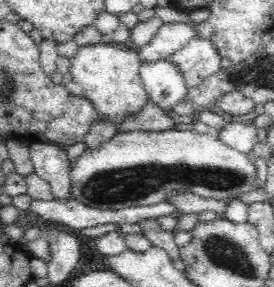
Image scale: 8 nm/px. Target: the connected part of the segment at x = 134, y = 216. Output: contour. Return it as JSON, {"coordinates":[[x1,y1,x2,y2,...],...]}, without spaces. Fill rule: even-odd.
{"coordinates":[[33,199,32,206,28,209,30,213,35,214,42,221,47,224,62,225,73,229,74,231,84,230,84,228,92,228,92,226,102,226,102,224,118,224,117,226,122,226,122,224,139,224,140,222,146,222,146,220,157,220,160,216,172,216,176,220,182,218,182,211,172,205,172,201,167,199,162,200,162,202,151,204,148,206,133,206,126,207,118,210,102,210,99,208,94,208,78,202,76,199,66,202,65,200,36,200]]}

